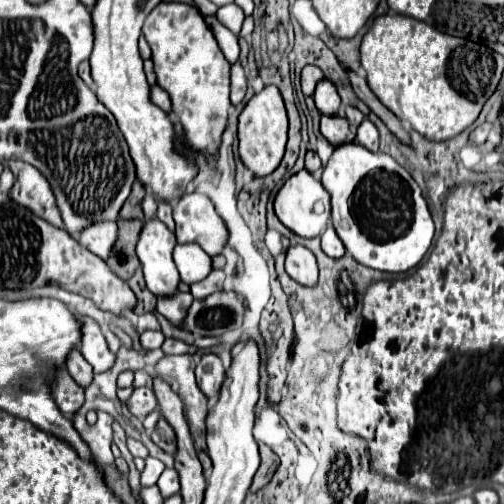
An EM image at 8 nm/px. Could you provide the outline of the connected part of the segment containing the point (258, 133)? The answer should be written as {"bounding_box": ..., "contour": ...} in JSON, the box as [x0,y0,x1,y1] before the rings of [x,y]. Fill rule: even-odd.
{"bounding_box":[239,86,287,176],"contour":[[[265,86],[259,94],[255,94],[243,112],[239,114],[239,156],[243,164],[255,172],[255,176],[267,176],[271,174],[285,152],[287,144],[287,112],[281,98],[279,88]]]}

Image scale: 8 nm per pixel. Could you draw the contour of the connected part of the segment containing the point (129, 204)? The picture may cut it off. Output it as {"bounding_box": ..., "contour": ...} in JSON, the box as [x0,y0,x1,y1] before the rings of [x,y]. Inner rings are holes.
{"bounding_box":[119,180,145,218],"contour":[[[137,180],[137,182],[133,184],[133,192],[131,192],[131,196],[127,198],[127,202],[123,204],[119,216],[121,216],[121,218],[143,218],[143,210],[141,210],[143,196],[145,196],[145,188],[143,188],[143,184]]]}

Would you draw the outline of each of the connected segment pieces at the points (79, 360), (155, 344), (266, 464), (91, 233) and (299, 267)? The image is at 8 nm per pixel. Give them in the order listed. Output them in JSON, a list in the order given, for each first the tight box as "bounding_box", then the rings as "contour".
[{"bounding_box":[67,350,93,388],"contour":[[[73,350],[73,352],[69,354],[67,370],[69,370],[69,374],[73,376],[73,380],[75,380],[79,386],[83,386],[83,388],[93,382],[93,368],[91,368],[89,362],[81,356],[79,350]]]},{"bounding_box":[141,330,165,350],"contour":[[[147,330],[147,332],[143,332],[143,334],[141,334],[141,346],[143,346],[145,350],[157,350],[157,348],[161,348],[163,340],[165,340],[163,332]]]},{"bounding_box":[251,442,279,492],"contour":[[[263,442],[259,444],[259,452],[261,452],[261,466],[259,466],[259,470],[257,470],[257,474],[255,474],[255,478],[253,478],[253,484],[251,484],[251,492],[257,492],[257,490],[261,490],[265,484],[269,484],[269,480],[273,478],[273,474],[275,474],[275,470],[279,468],[279,456],[269,448],[269,446],[265,446]]]},{"bounding_box":[77,220,117,258],"contour":[[[101,220],[99,224],[91,224],[91,228],[83,228],[79,232],[77,240],[83,248],[97,254],[99,258],[107,258],[111,252],[111,246],[117,238],[117,224],[111,220]]]},{"bounding_box":[285,246,317,286],"contour":[[[289,246],[285,270],[299,284],[313,286],[317,282],[317,262],[315,256],[305,246]]]}]

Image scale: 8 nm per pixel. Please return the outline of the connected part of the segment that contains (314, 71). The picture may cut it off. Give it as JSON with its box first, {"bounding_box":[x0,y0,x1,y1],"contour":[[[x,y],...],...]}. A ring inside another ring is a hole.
{"bounding_box":[301,64,323,96],"contour":[[[307,64],[307,68],[303,68],[301,72],[301,86],[303,86],[303,94],[309,96],[315,90],[315,84],[323,78],[323,72],[319,72],[319,68],[315,68],[313,64]]]}

